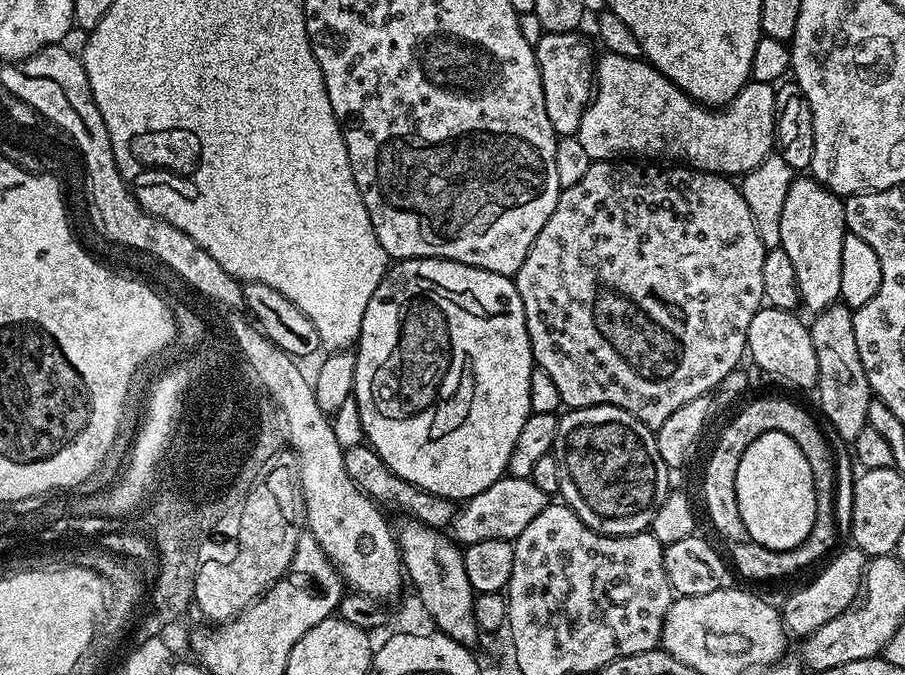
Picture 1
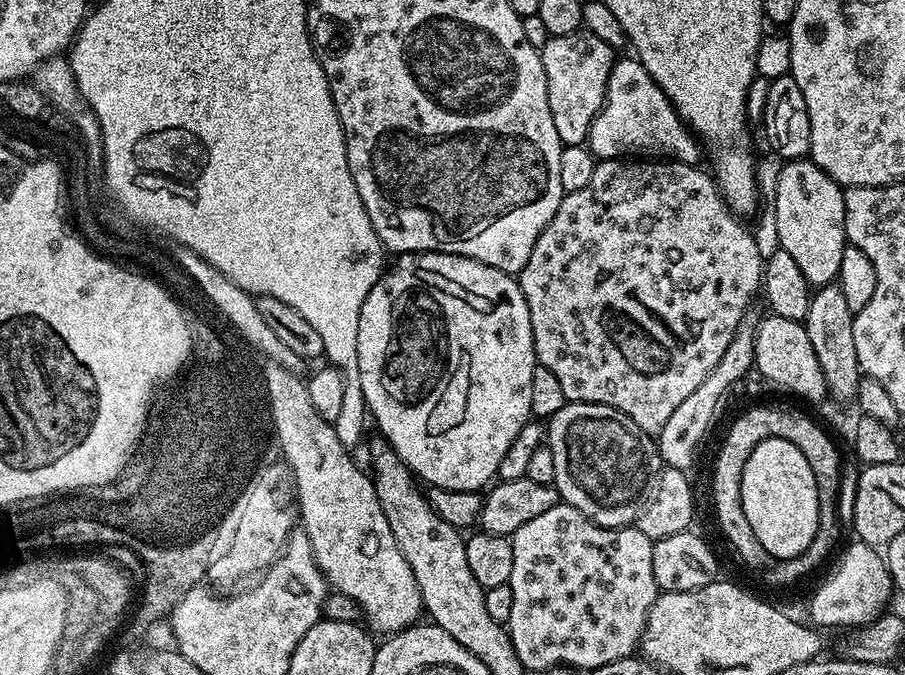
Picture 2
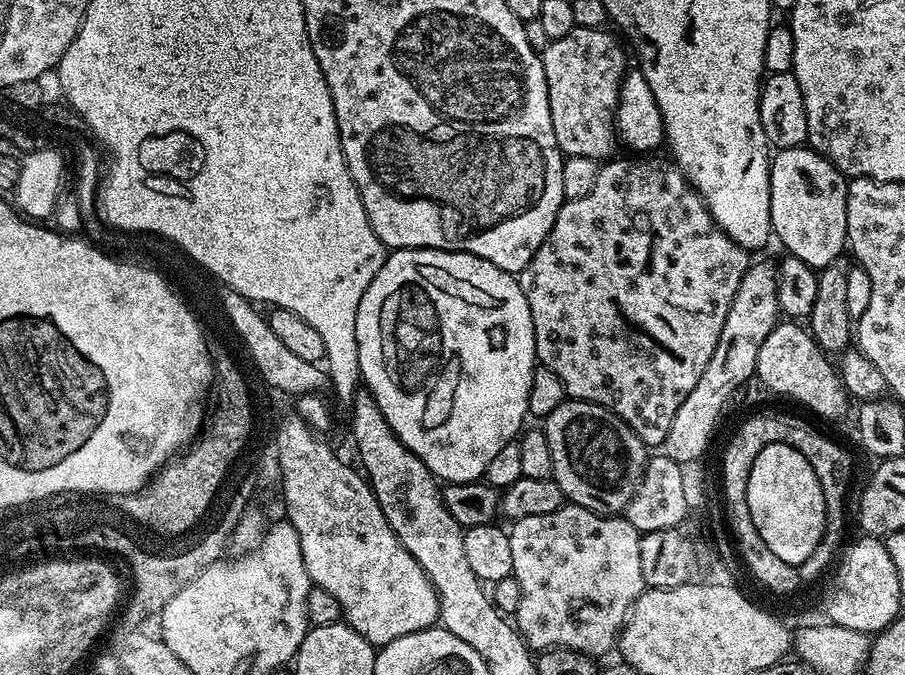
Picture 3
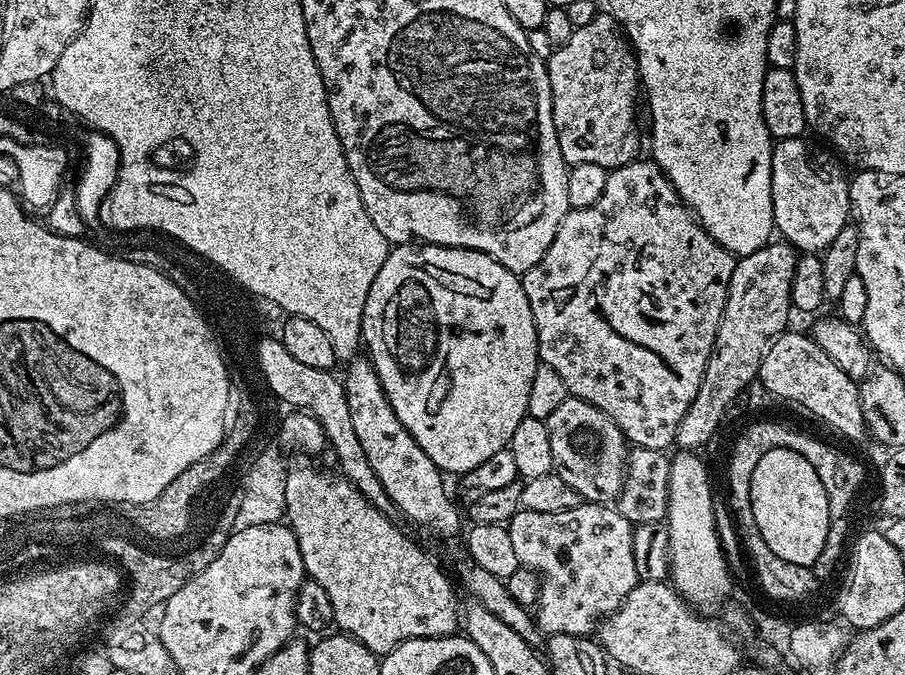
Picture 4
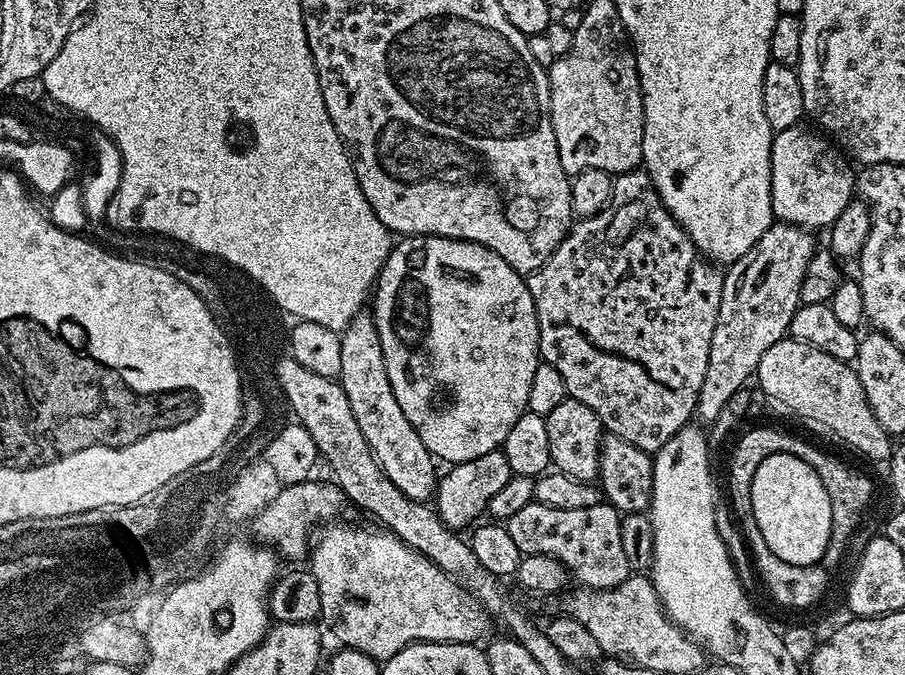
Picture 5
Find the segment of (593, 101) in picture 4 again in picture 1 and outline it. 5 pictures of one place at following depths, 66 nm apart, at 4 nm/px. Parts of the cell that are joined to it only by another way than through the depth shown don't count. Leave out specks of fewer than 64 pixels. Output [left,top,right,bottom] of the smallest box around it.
[534,31,594,137]

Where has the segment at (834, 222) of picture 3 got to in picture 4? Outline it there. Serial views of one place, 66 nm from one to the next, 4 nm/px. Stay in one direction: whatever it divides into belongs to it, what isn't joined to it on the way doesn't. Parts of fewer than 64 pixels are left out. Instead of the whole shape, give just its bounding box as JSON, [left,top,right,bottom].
[772,138,850,254]

